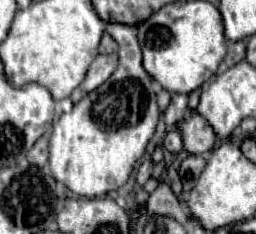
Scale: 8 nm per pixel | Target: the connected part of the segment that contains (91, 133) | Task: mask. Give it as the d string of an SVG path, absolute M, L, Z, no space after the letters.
M108 23L106 31L118 43L120 65L112 77L74 105L70 113L54 121L50 135L52 177L82 197L104 197L122 187L136 161L144 155L148 141L156 131L160 117L152 77L142 67L142 51L136 39L136 27Z

